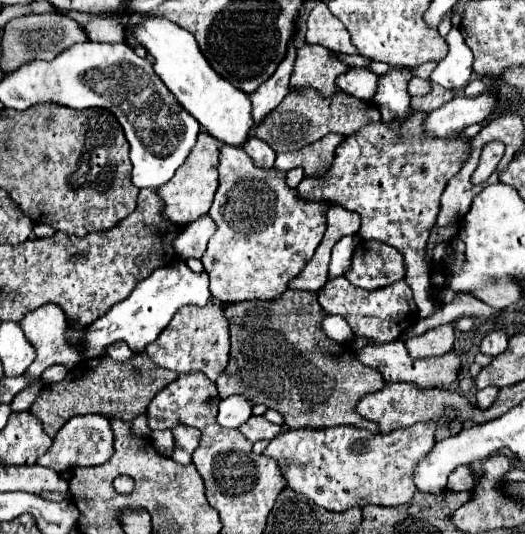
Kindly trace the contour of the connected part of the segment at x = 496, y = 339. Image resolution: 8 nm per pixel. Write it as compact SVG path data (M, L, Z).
M503 329L493 331L493 333L483 337L483 341L479 345L479 353L485 353L489 357L497 357L507 349L507 341L509 341L509 335Z

